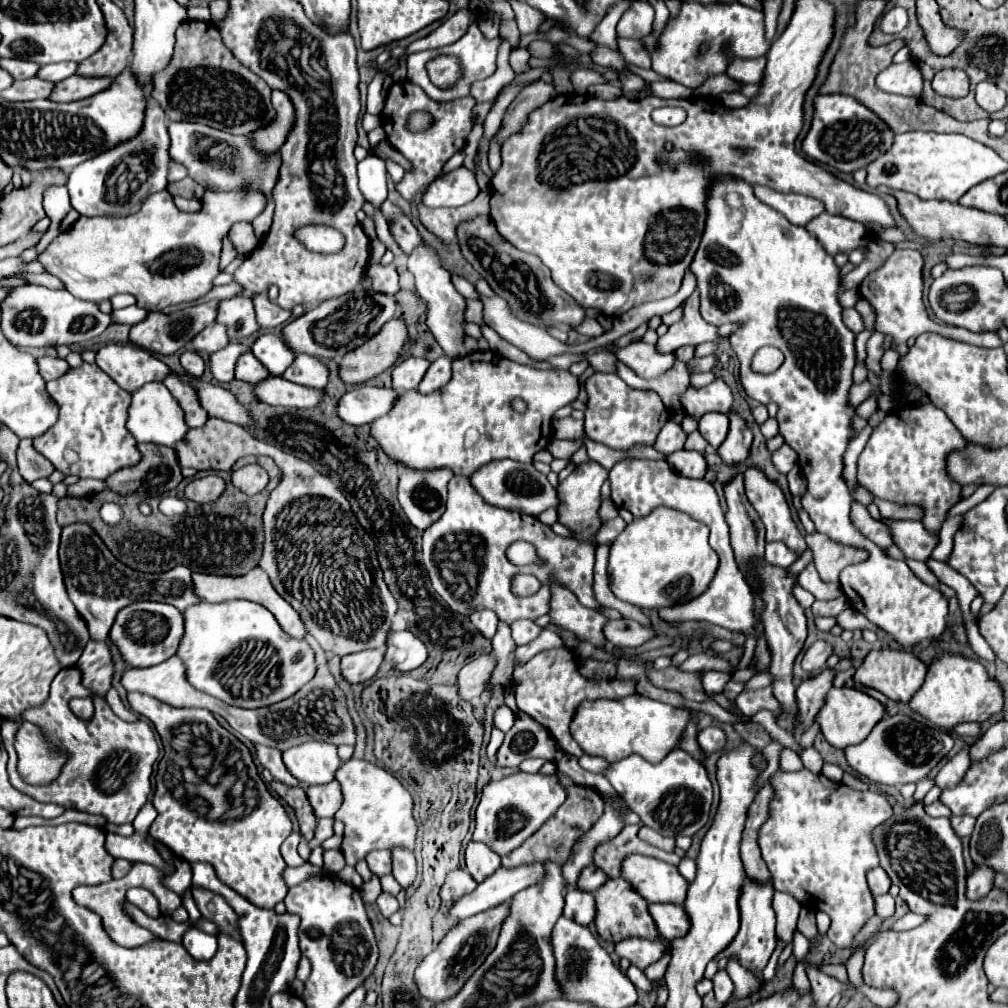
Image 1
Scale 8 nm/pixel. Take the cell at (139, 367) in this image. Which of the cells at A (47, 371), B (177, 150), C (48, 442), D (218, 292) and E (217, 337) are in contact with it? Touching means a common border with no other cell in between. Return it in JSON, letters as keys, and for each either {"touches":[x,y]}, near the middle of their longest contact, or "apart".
{"A":"apart","B":"apart","C":{"touches":[111,378]},"D":"apart","E":"apart"}

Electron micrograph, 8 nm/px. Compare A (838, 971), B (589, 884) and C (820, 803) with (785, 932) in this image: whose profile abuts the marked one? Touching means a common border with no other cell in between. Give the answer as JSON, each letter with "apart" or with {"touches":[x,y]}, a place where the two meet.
{"A":"apart","B":"apart","C":{"touches":[790,894]}}

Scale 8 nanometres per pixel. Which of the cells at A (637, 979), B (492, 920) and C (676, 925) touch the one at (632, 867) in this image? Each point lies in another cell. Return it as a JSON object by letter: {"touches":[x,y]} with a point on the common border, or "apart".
{"A":"apart","B":"apart","C":{"touches":[666,902]}}

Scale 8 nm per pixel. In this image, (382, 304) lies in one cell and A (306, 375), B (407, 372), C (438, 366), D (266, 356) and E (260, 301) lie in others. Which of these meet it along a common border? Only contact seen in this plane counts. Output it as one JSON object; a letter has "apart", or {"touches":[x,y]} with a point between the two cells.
{"A":{"touches":[310,355]},"B":"apart","C":"apart","D":{"touches":[287,342]},"E":{"touches":[285,323]}}

